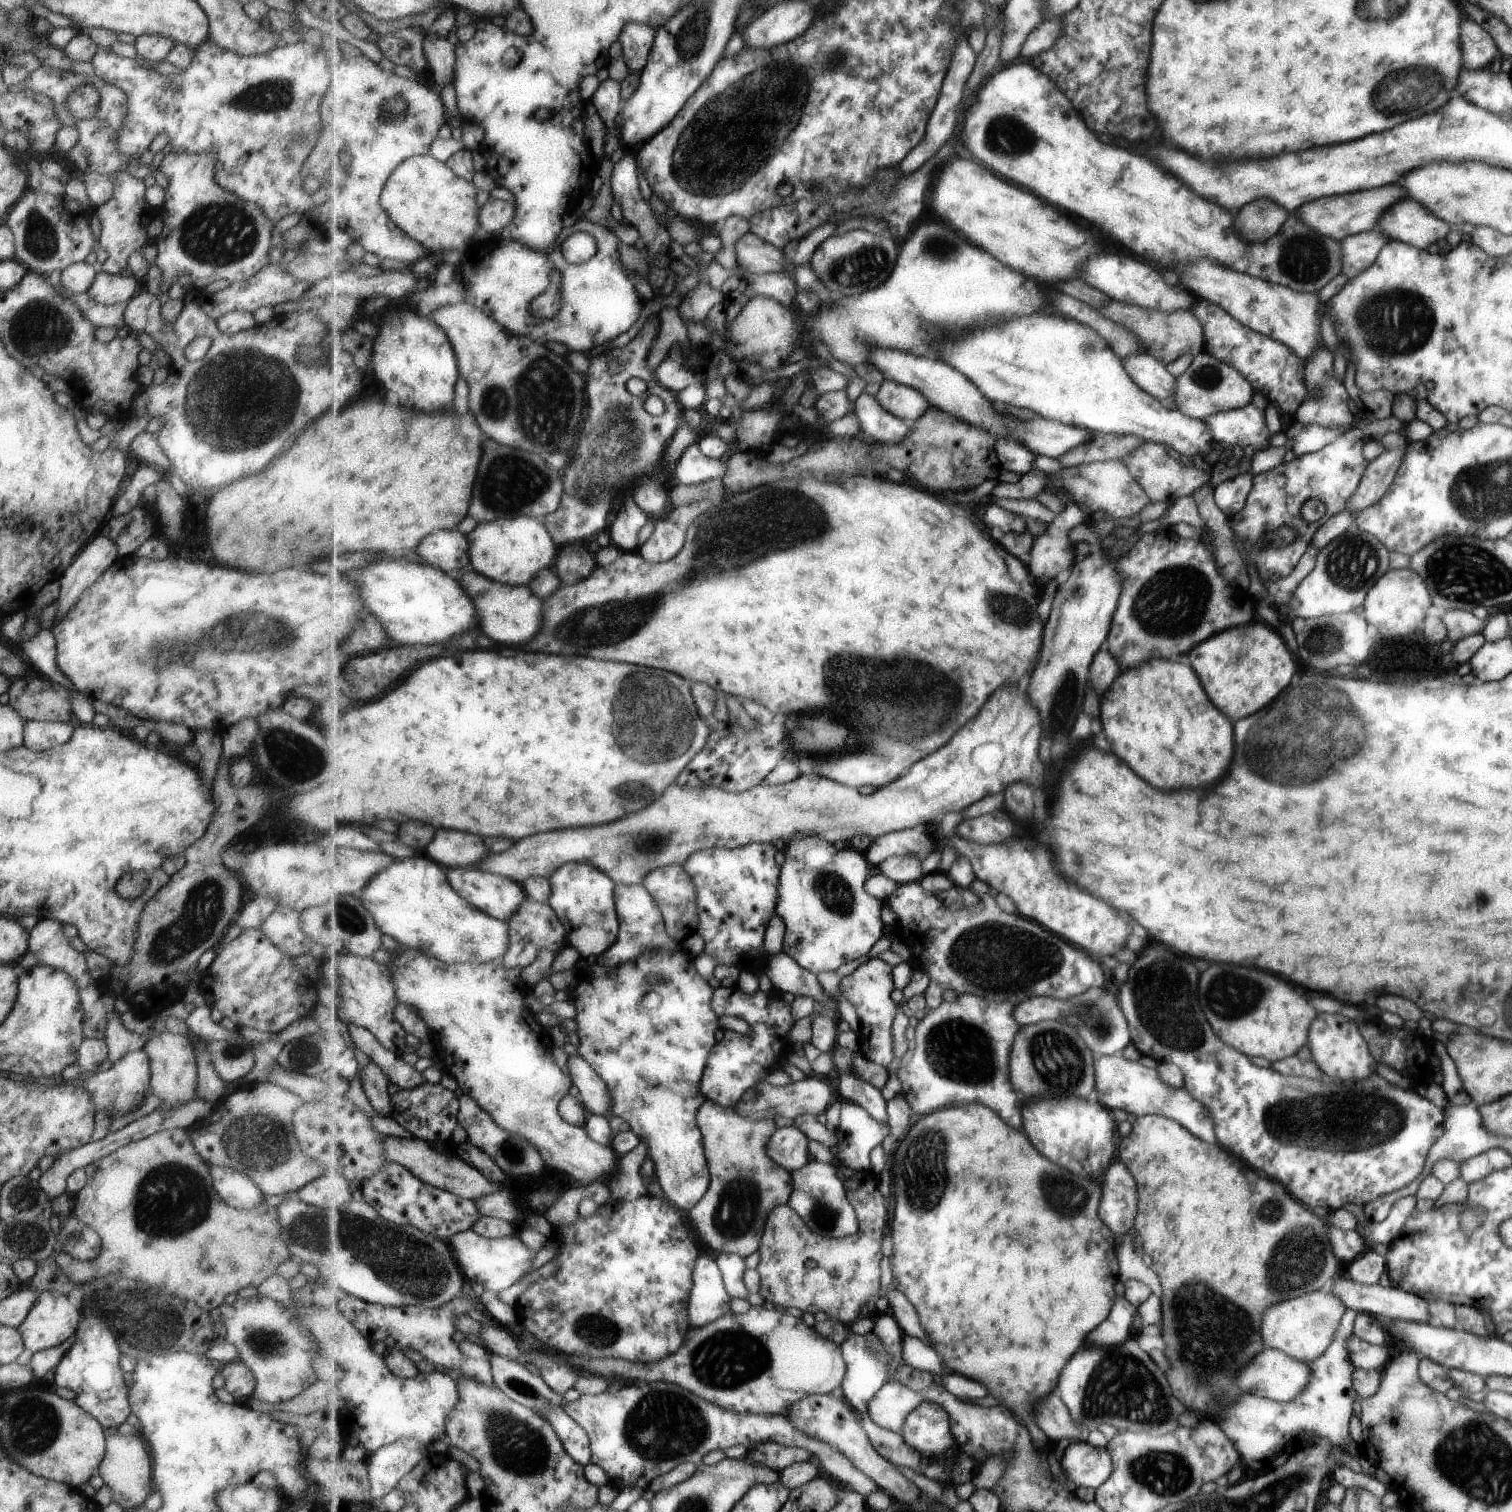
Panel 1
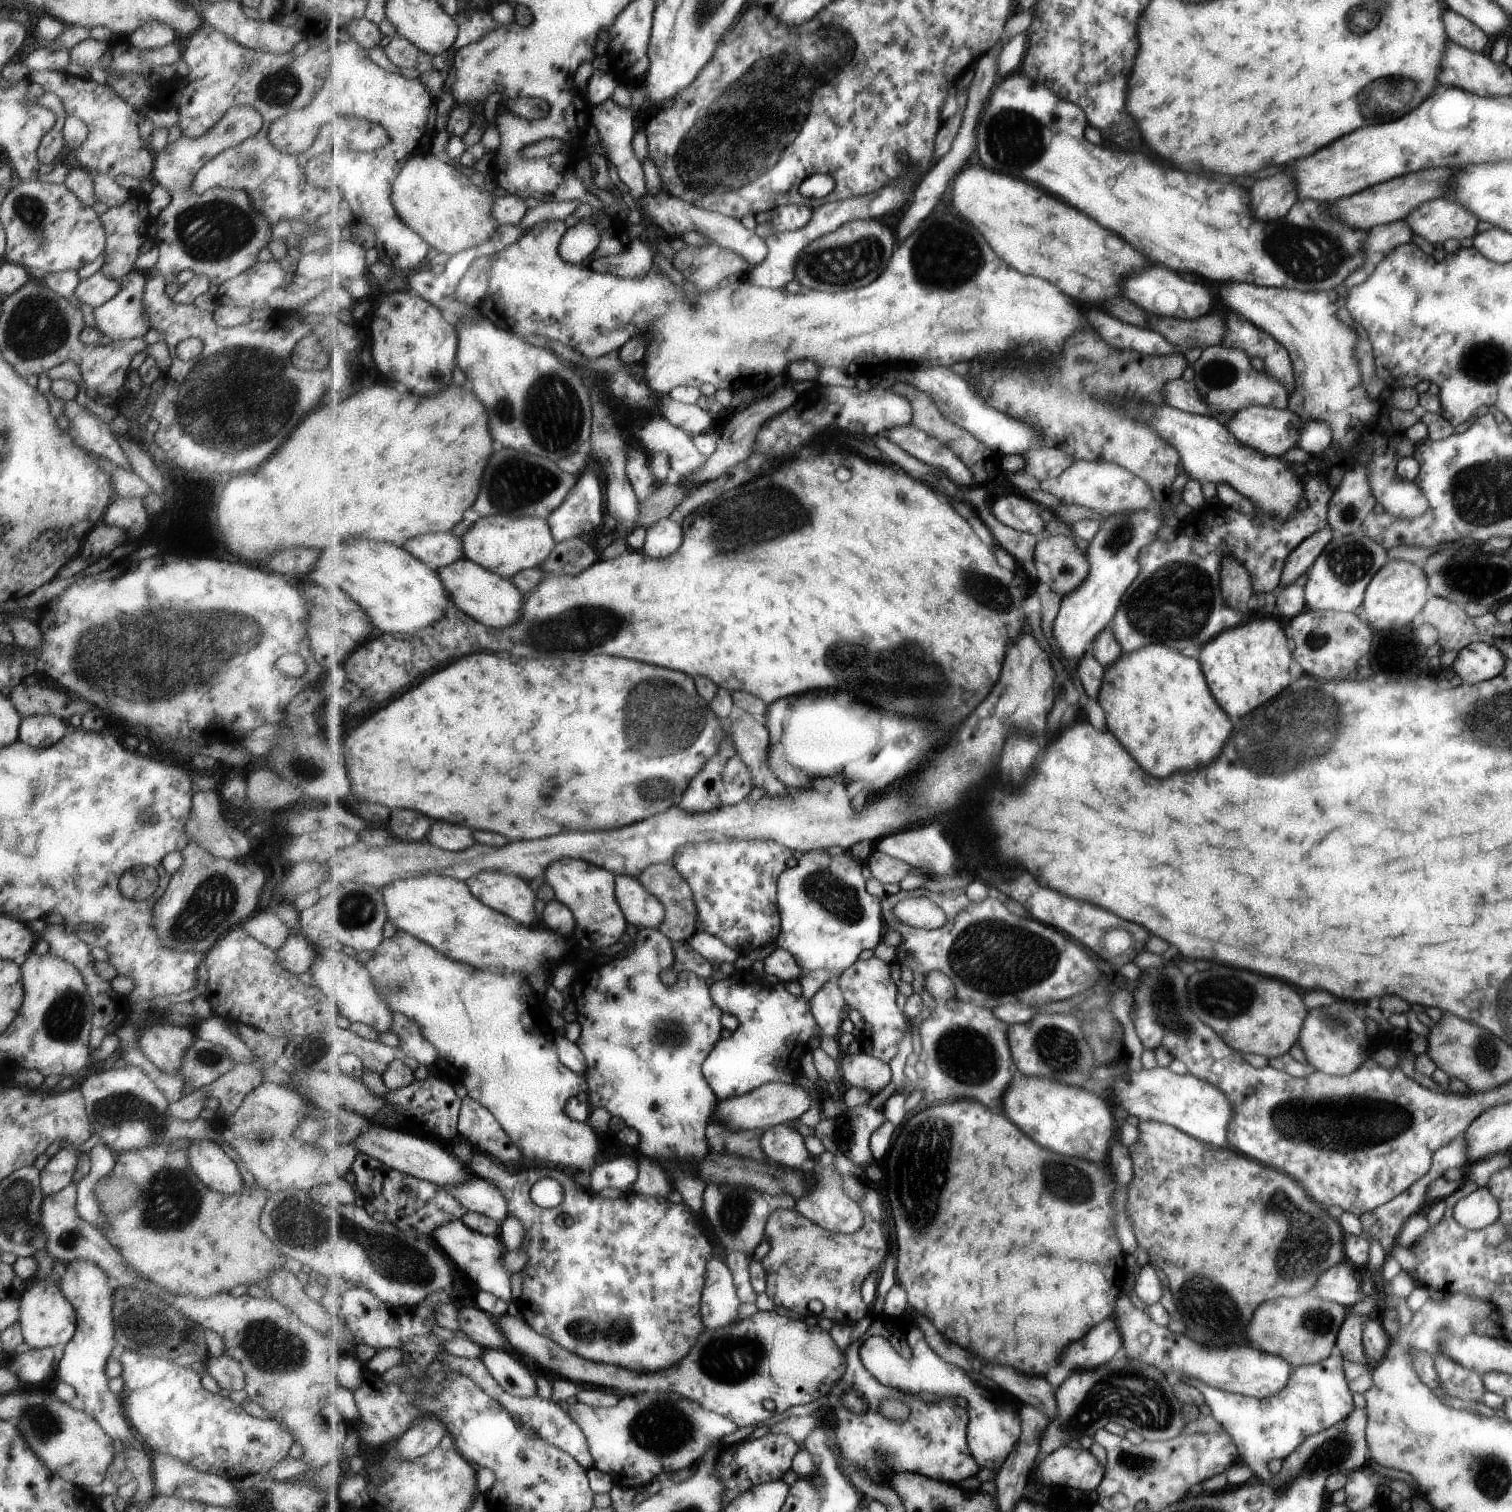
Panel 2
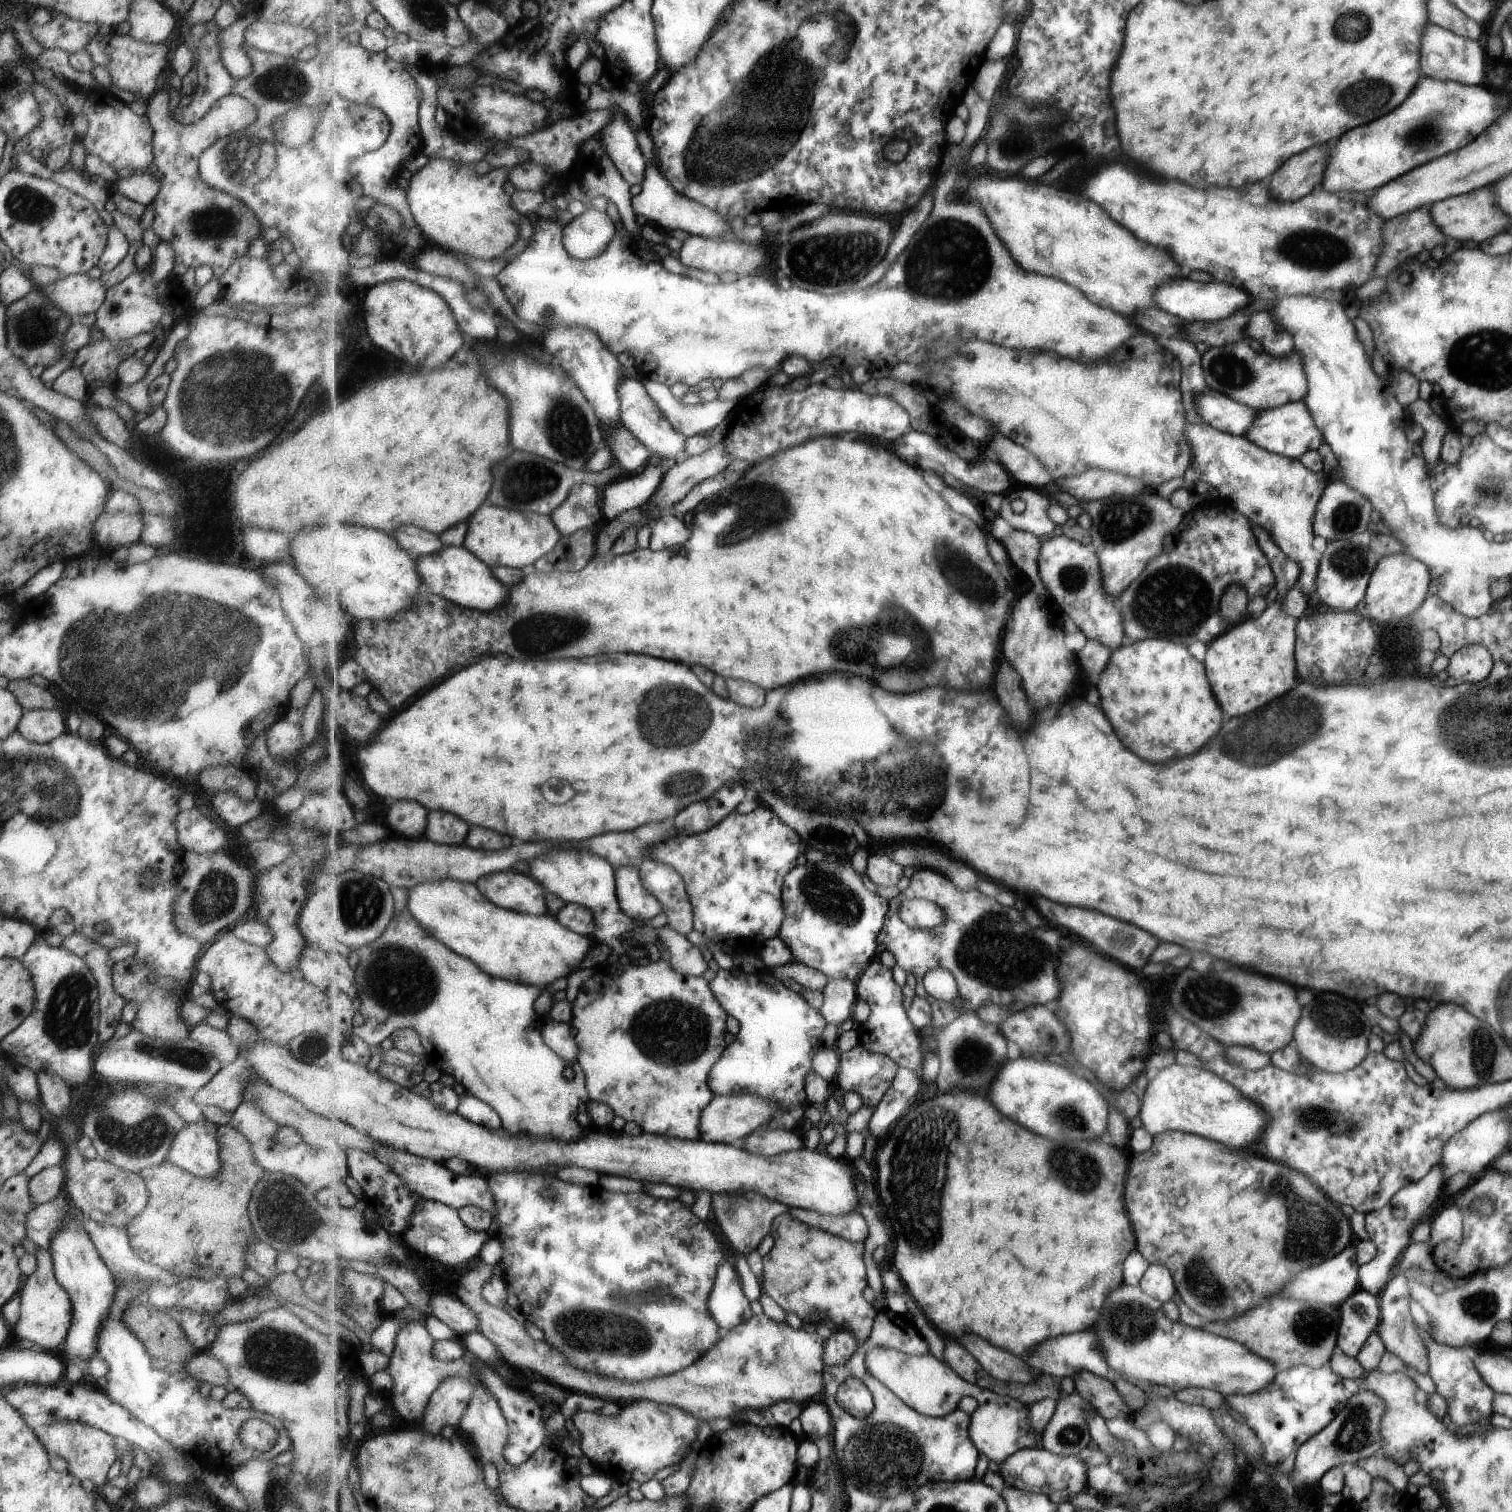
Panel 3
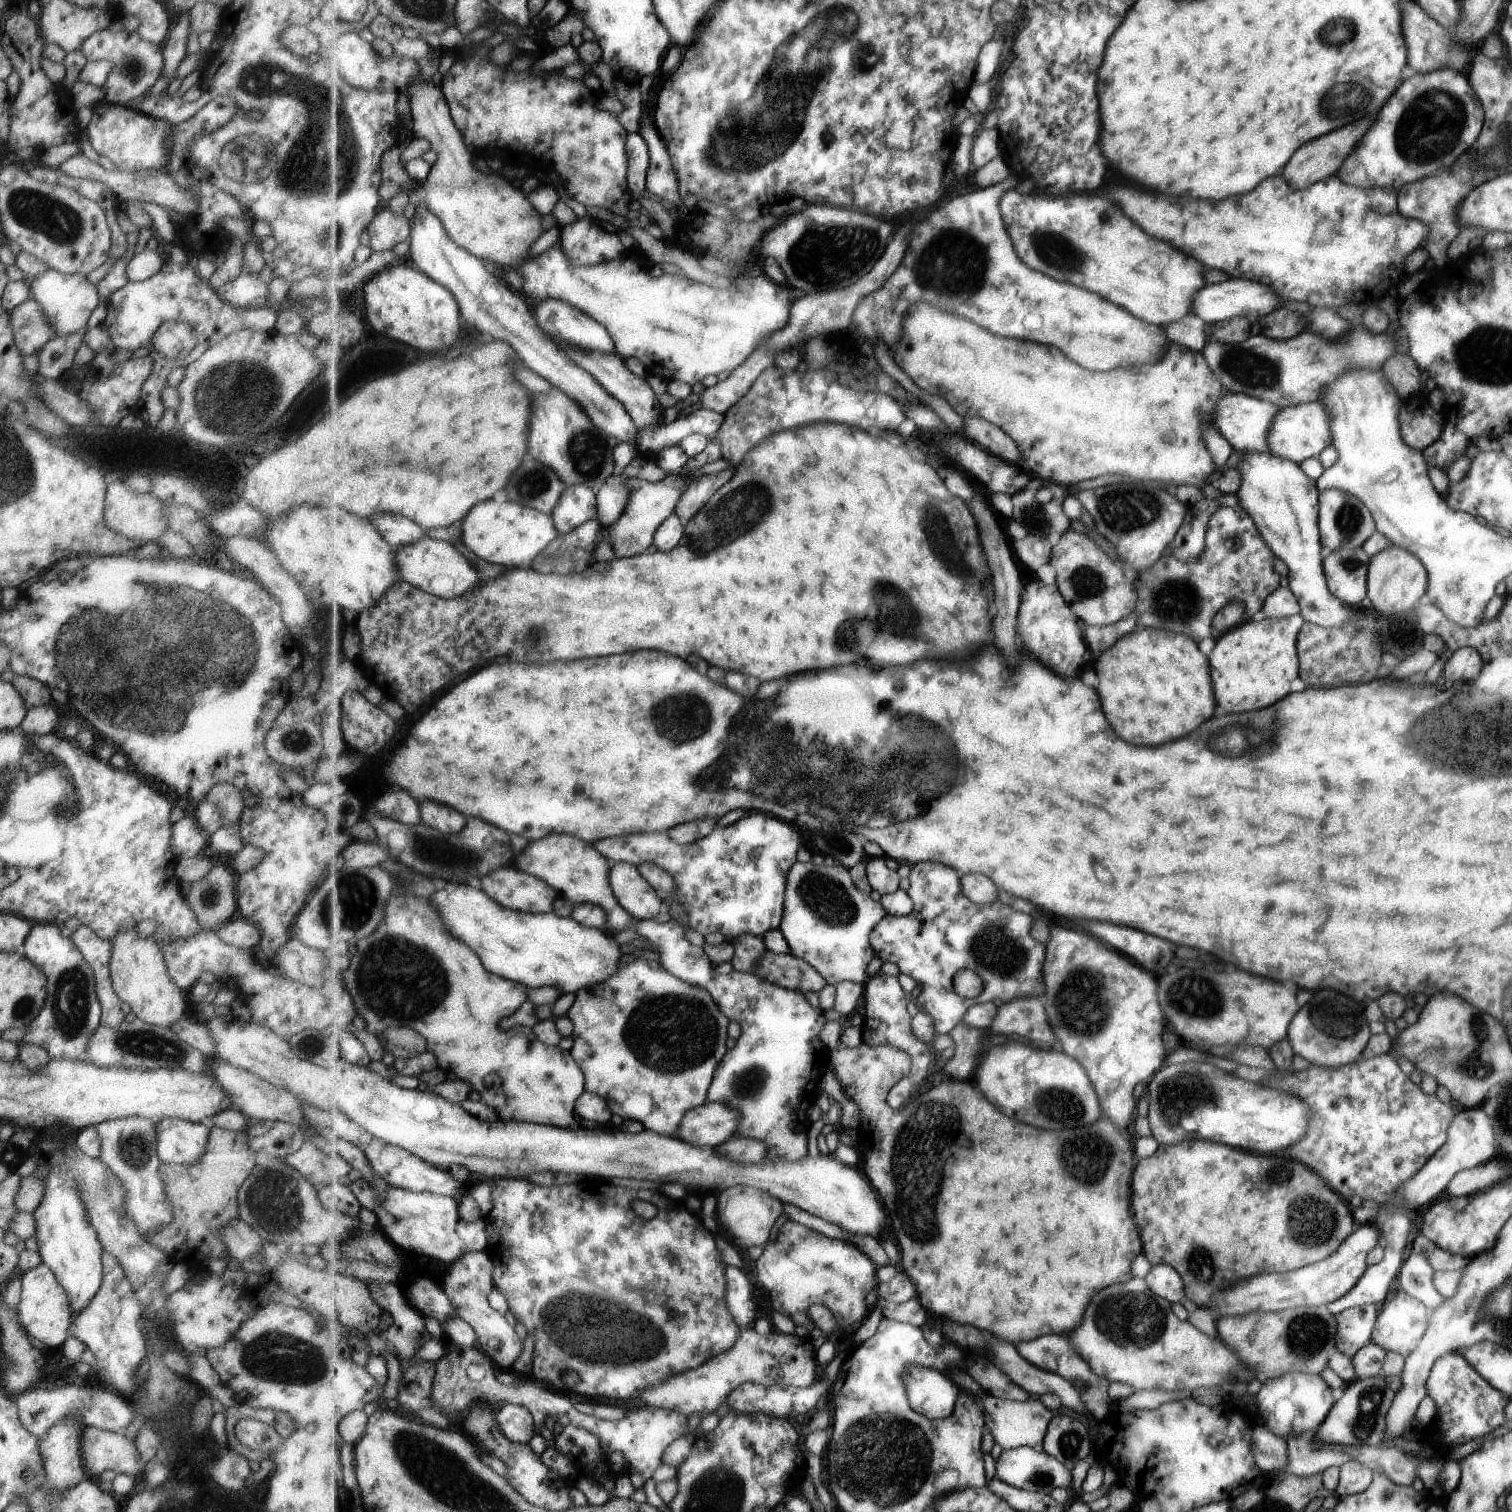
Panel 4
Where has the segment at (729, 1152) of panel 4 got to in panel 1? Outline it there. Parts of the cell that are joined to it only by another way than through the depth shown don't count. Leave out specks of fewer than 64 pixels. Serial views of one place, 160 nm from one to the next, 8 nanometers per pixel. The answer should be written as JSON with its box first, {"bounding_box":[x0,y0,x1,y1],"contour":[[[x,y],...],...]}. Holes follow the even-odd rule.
{"bounding_box":[768,1125,811,1173],"contour":[[[795,1125],[781,1127],[768,1142],[768,1153],[790,1173],[803,1168],[811,1159],[810,1138]]]}

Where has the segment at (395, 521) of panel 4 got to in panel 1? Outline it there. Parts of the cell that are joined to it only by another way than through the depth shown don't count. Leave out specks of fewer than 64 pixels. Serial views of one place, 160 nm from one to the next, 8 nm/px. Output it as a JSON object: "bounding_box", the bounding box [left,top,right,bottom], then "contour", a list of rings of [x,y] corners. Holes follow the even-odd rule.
{"bounding_box":[415,530,471,572],"contour":[[[439,530],[421,540],[415,550],[425,562],[449,572],[471,567],[470,546],[459,530]]]}

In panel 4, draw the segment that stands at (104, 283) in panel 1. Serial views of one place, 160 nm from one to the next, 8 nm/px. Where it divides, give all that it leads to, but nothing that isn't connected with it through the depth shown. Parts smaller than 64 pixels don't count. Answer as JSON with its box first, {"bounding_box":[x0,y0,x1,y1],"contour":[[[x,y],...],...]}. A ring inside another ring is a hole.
{"bounding_box":[28,269,99,336],"contour":[[[47,269],[28,281],[31,298],[39,304],[45,315],[47,324],[53,329],[55,336],[67,336],[83,328],[91,310],[97,306],[99,298],[96,286],[89,283],[82,274],[66,275],[53,269]]]}

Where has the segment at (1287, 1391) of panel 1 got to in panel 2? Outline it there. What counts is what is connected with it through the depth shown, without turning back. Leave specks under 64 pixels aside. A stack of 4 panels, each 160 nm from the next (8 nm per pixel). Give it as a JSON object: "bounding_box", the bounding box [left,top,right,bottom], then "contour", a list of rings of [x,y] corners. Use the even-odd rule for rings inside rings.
{"bounding_box":[1114,1292,1293,1400],"contour":[[[1126,1292],[1117,1301],[1114,1317],[1124,1338],[1123,1350],[1130,1359],[1155,1366],[1165,1374],[1183,1374],[1187,1378],[1195,1376],[1214,1389],[1264,1400],[1280,1392],[1293,1371],[1293,1367],[1280,1356],[1258,1351],[1247,1344],[1209,1350],[1183,1334],[1173,1334],[1148,1316],[1147,1306],[1135,1308]]]}

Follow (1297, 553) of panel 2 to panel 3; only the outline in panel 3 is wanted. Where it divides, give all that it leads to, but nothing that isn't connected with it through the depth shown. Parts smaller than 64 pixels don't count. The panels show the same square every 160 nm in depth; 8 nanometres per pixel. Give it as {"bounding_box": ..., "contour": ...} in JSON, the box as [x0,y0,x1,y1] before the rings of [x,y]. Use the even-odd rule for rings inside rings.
{"bounding_box":[1203,525,1299,720],"contour":[[[1257,525],[1252,526],[1260,548],[1270,562],[1277,591],[1274,602],[1271,602],[1261,613],[1261,616],[1243,619],[1229,625],[1227,630],[1216,636],[1206,646],[1203,660],[1205,672],[1209,672],[1209,684],[1212,684],[1215,699],[1221,708],[1225,708],[1225,720],[1237,718],[1257,708],[1263,708],[1273,698],[1279,698],[1295,684],[1295,663],[1293,662],[1293,642],[1296,642],[1296,622],[1298,619],[1290,617],[1281,610],[1281,603],[1285,593],[1294,586],[1299,576],[1299,565],[1291,560],[1276,544],[1272,536]]]}

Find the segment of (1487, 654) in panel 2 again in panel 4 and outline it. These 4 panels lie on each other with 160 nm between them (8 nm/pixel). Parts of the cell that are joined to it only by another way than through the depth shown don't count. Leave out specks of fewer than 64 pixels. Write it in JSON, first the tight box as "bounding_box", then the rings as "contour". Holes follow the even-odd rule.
{"bounding_box":[1441,647,1483,683],"contour":[[[1461,647],[1454,650],[1445,661],[1441,675],[1447,683],[1455,681],[1472,682],[1478,675],[1477,672],[1481,672],[1483,668],[1483,658],[1477,649]]]}

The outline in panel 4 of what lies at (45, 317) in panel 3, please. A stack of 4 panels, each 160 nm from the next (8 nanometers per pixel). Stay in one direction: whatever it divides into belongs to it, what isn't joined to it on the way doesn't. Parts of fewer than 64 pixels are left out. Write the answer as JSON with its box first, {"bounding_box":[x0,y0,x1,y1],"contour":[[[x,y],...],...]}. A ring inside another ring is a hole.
{"bounding_box":[9,299,55,356],"contour":[[[35,299],[25,300],[9,313],[14,343],[22,355],[35,356],[46,341],[55,336]]]}

